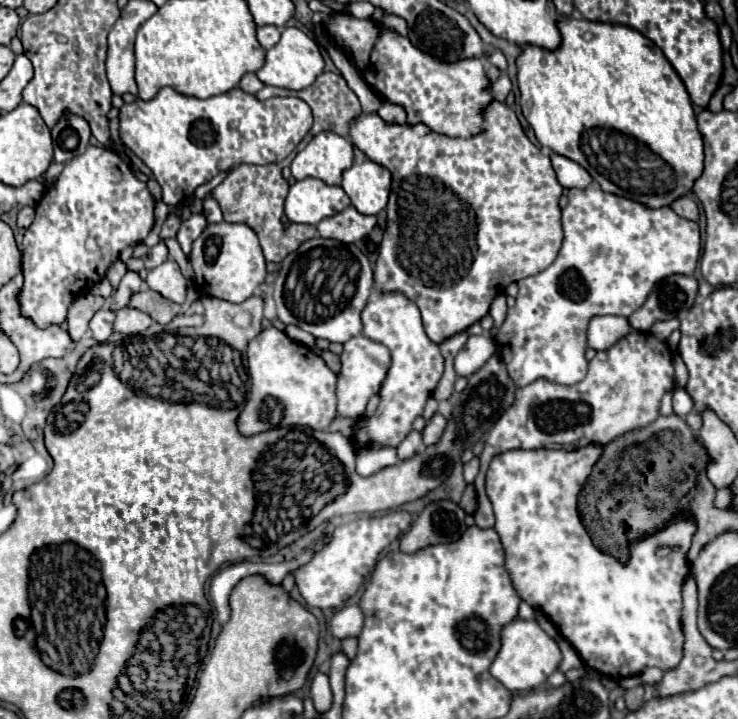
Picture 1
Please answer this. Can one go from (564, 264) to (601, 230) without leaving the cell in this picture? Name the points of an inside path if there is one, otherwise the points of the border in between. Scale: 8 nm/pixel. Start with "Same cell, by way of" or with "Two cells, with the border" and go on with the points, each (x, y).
Same cell, by way of (582, 249)

